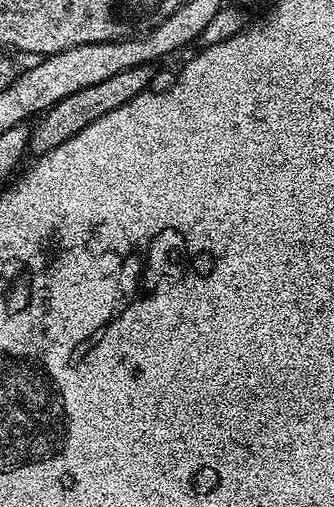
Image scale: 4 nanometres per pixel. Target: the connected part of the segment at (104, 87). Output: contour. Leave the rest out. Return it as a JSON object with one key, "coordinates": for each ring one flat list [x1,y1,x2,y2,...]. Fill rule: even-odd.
{"coordinates":[[148,64,120,70,120,74,108,78,108,82,96,82,96,86,87,86,85,90,76,90,76,94,68,94,68,98,56,102,37,117,38,125,34,124,30,129,29,151,35,157,40,157,45,152,56,150,56,146,80,134,80,130,96,122,96,118,104,118,104,114,116,110,116,106,124,106,124,102,132,102,132,98,136,98,153,85,150,83,154,80,154,70]]}

